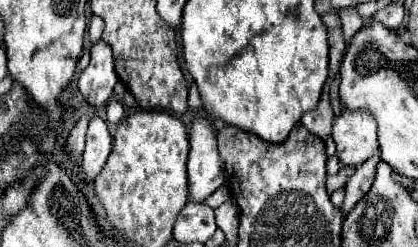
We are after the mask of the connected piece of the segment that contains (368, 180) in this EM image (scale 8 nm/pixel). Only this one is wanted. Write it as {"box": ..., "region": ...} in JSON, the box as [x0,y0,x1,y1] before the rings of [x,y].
{"box":[342,156,380,214],"region":[[[372,156],[368,158],[368,162],[362,162],[356,172],[350,176],[348,184],[346,184],[346,198],[344,198],[344,206],[342,206],[342,214],[348,214],[358,200],[364,198],[364,194],[370,190],[374,176],[376,176],[376,164],[378,164],[380,156]]]}

